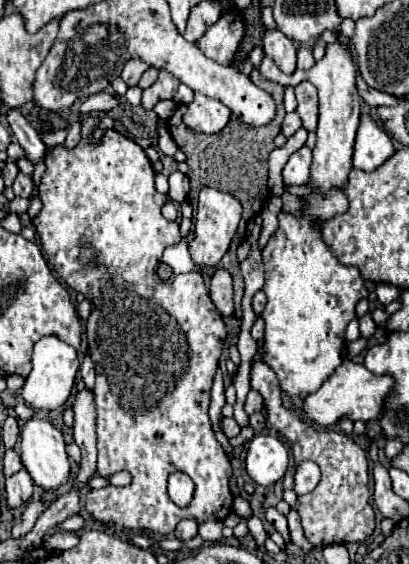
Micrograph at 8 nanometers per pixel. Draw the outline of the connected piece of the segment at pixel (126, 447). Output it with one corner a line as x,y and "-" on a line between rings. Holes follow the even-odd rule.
88,115
82,121
82,137
74,149
66,145
46,149
46,173
38,193
42,209
32,221
54,271
68,287
84,293
92,303
86,341
88,353
96,363
98,475
110,477
116,471
128,471
132,475
128,487
90,491
86,495
86,509
102,523
170,535
180,519
194,519
198,523
222,521
232,513
232,491
228,485
232,467
208,419
212,379
228,329
210,301
200,271
180,273
170,279
158,277
156,269
164,249
182,239
178,223
166,221
160,213
164,203
168,203
168,195
160,195
154,189
152,163
132,139
108,129
100,143
92,143
90,135
98,125
100,117
-
174,471
182,471
194,481
194,499
188,507
178,507
168,497
166,481

